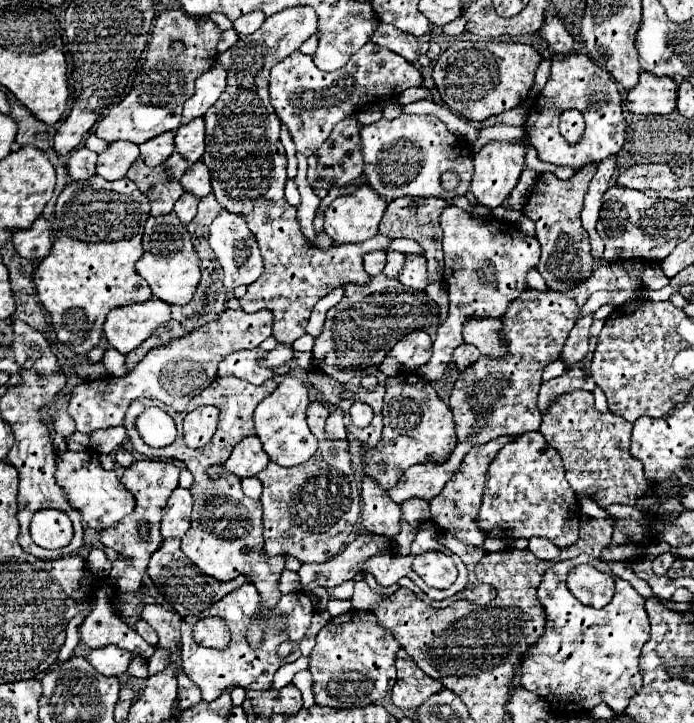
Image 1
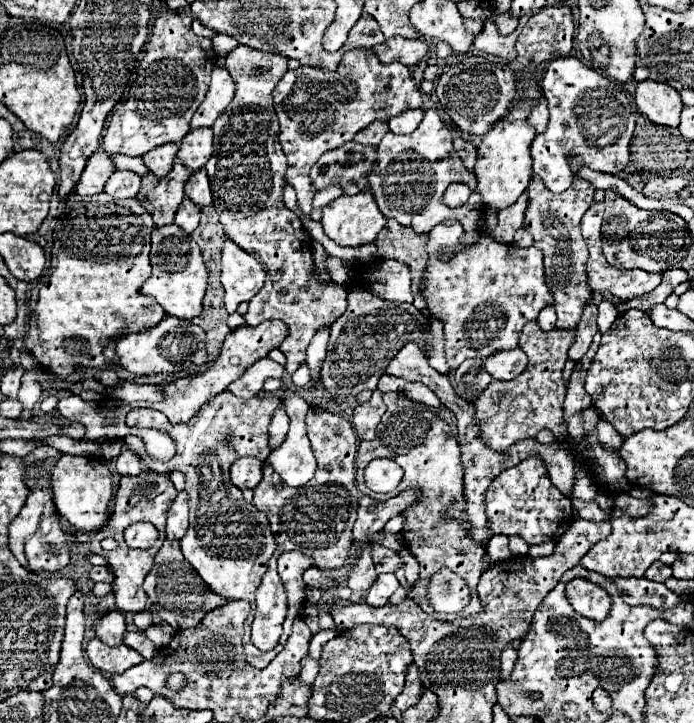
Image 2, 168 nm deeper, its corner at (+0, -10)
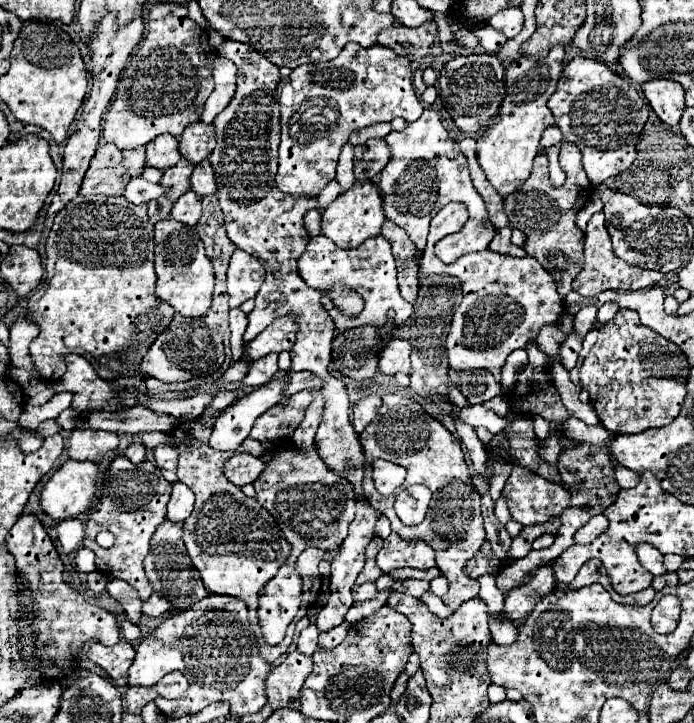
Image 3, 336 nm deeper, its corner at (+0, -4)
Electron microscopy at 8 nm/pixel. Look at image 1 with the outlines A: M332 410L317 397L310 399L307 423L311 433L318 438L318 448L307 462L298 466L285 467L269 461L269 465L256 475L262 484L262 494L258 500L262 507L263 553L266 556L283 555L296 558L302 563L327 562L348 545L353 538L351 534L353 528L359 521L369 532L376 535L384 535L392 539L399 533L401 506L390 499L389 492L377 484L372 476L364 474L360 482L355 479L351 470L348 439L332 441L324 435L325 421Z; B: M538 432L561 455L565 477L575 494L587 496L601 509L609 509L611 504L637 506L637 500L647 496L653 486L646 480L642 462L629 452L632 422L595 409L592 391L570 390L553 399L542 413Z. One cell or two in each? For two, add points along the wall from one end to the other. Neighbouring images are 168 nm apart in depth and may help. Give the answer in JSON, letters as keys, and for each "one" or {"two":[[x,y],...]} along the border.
{"A":{"two":[[359,482],[361,499],[360,520]]},"B":"one"}

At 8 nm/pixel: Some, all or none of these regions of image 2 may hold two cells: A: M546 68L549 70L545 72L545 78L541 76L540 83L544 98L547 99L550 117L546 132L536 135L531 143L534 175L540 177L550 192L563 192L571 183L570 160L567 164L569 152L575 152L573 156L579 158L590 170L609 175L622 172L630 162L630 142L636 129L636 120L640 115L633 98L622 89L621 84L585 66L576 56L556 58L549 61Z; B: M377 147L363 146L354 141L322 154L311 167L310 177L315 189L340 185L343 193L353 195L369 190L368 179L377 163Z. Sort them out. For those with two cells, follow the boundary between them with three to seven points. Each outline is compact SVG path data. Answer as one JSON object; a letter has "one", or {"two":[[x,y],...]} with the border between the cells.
{"A":"one","B":"one"}

